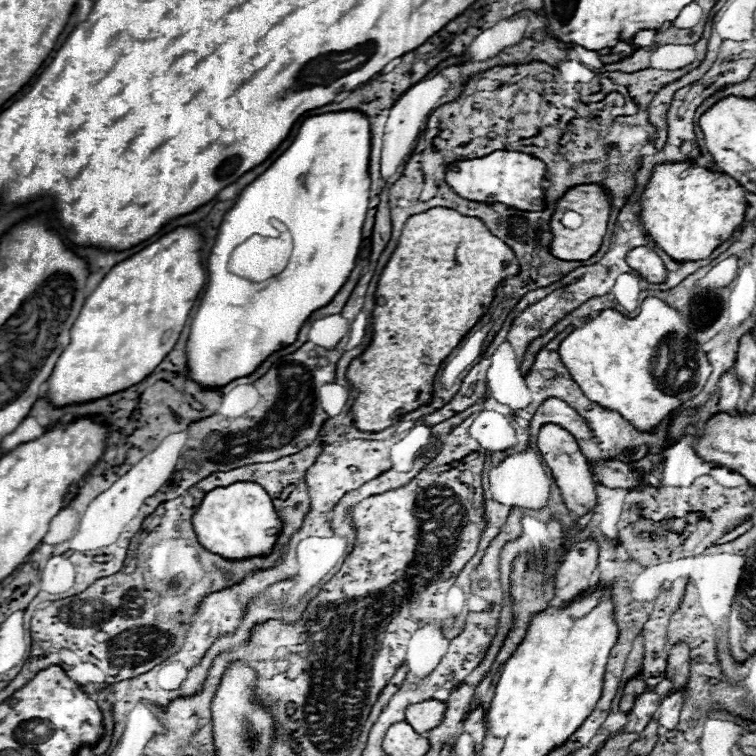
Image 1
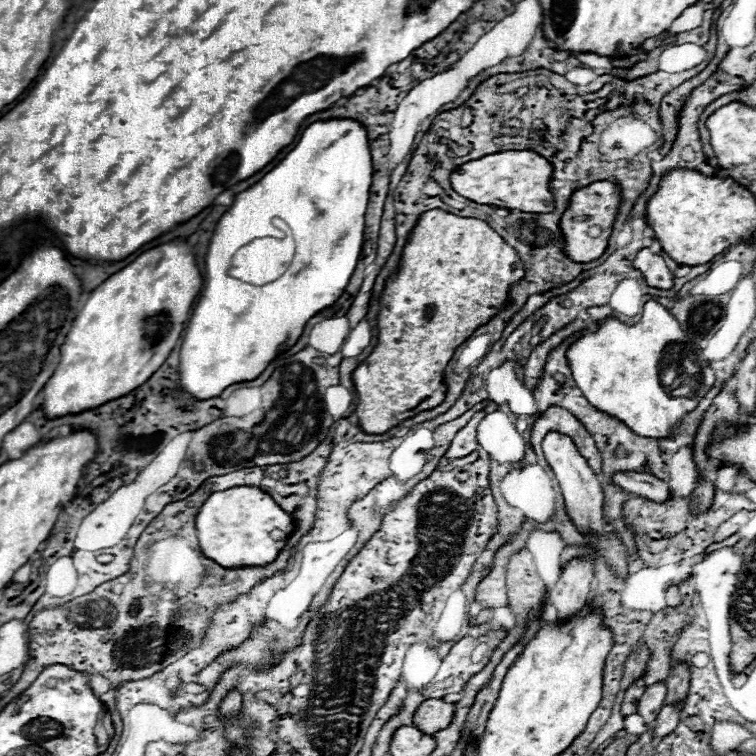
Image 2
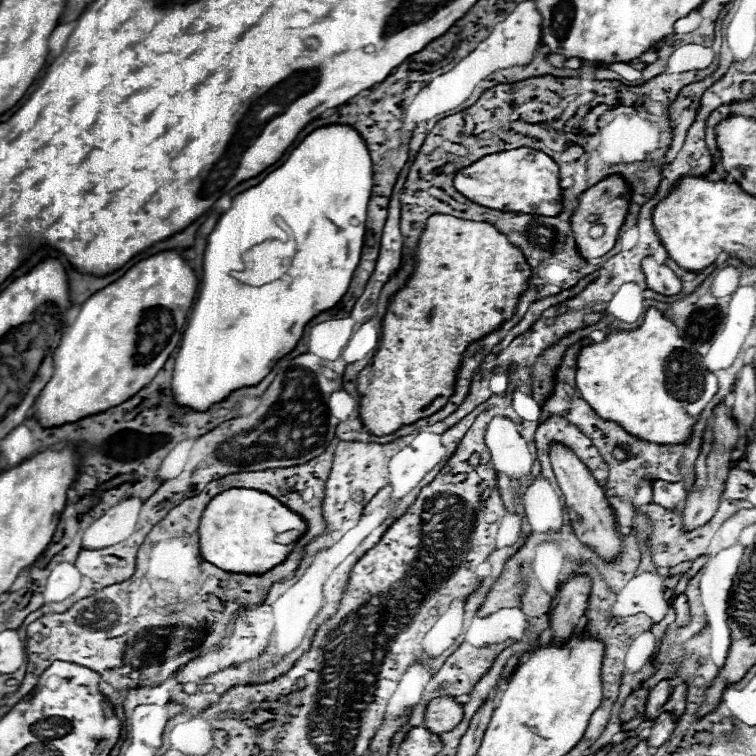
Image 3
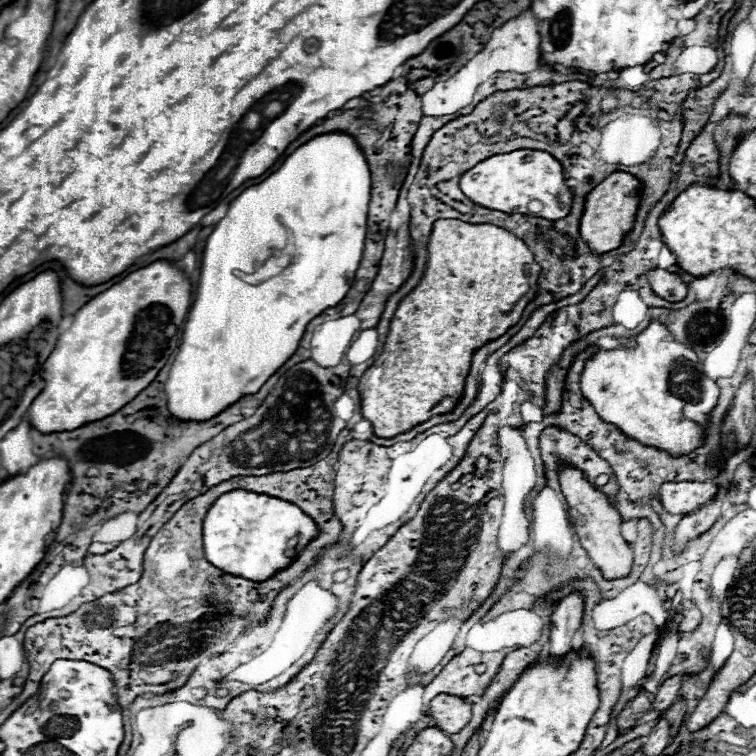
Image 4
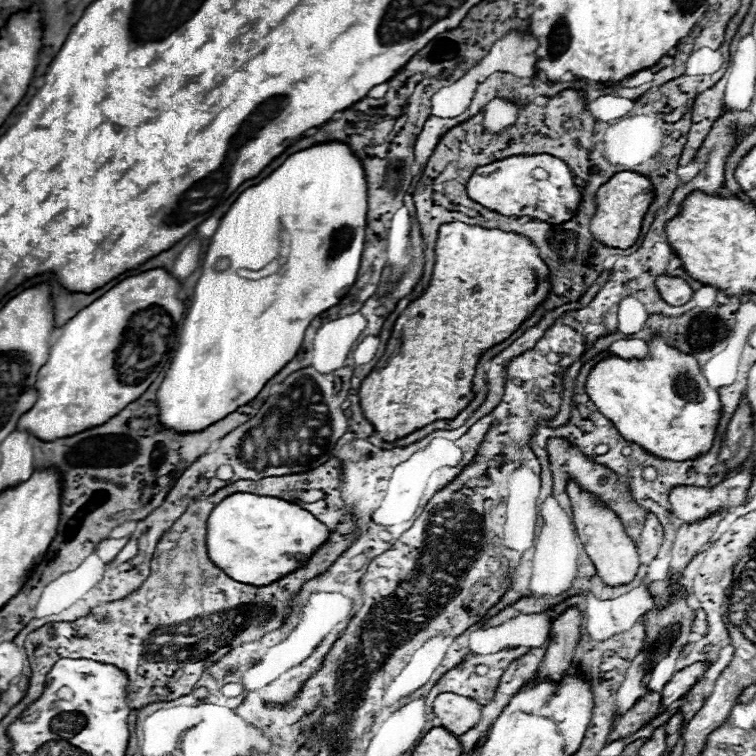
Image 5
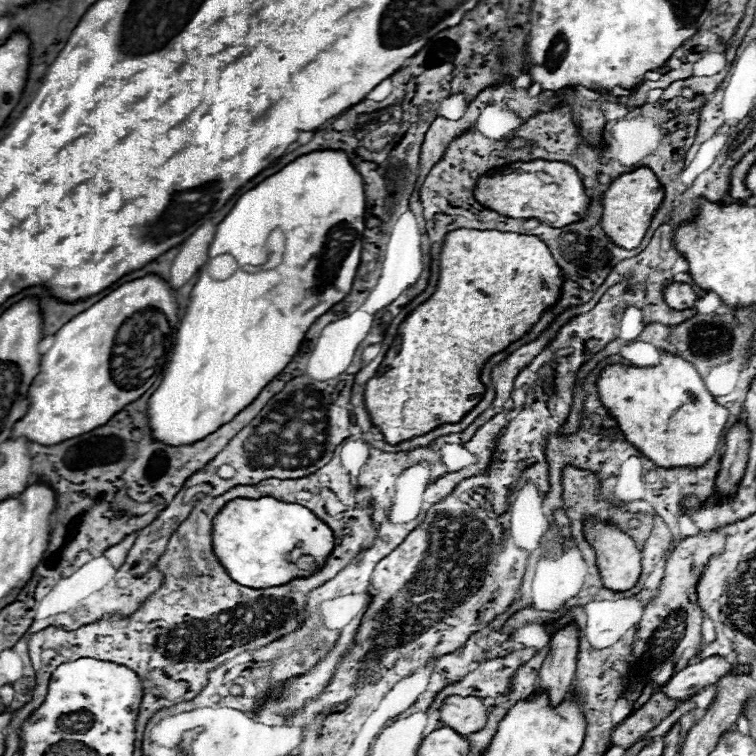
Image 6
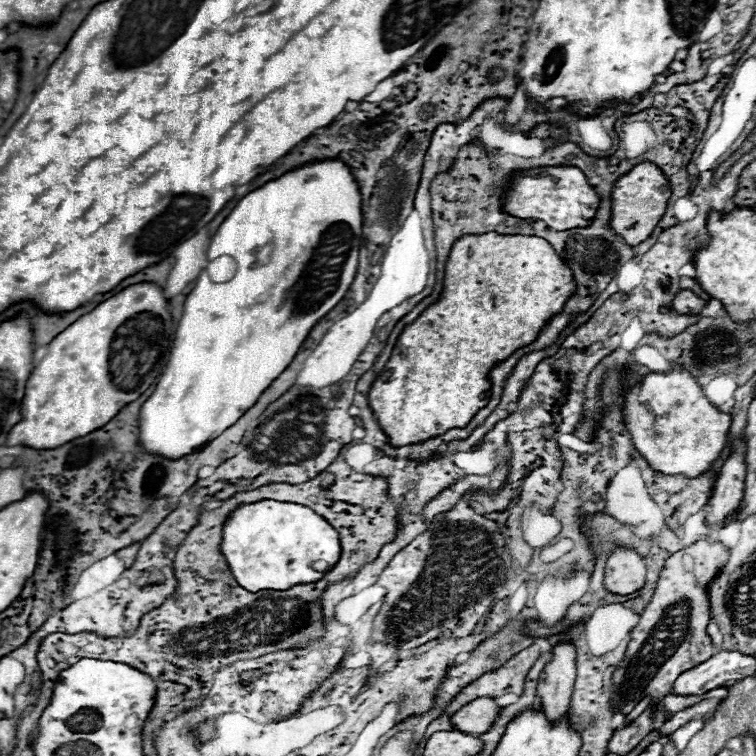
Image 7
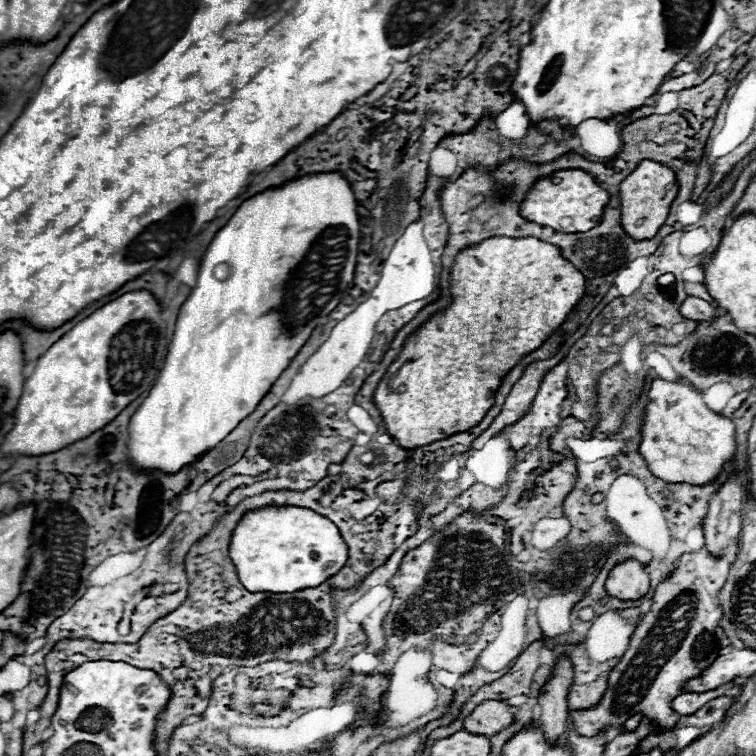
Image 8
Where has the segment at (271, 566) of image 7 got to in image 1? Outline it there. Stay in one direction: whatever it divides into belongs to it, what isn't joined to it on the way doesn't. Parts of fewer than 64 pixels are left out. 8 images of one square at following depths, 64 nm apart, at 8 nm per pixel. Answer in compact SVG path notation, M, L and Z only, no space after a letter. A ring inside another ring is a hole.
M234 482L230 486L218 486L210 490L196 514L192 516L194 532L200 544L224 558L246 558L246 556L260 556L268 554L276 542L272 530L280 530L282 522L272 506L270 496L266 490L256 482Z

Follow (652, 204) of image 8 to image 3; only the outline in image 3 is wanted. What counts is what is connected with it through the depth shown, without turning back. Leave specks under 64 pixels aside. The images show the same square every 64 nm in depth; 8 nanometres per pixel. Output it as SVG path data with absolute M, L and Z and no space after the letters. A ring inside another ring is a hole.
M608 176L578 196L578 208L576 208L576 214L572 214L572 236L576 238L576 246L580 246L580 254L584 254L584 258L588 258L588 260L600 258L612 250L618 230L628 212L628 200L630 200L630 190L628 190L628 184L624 182L624 178L620 178L620 176ZM594 224L604 226L602 238L590 238L588 230Z

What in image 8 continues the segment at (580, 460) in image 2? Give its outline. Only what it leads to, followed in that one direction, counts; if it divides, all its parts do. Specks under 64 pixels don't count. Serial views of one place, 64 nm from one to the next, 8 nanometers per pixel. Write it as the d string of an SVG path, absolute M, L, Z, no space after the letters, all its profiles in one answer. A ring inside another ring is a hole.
M624 560L618 562L608 578L606 578L606 592L620 600L638 600L650 588L650 578L644 566L638 560Z

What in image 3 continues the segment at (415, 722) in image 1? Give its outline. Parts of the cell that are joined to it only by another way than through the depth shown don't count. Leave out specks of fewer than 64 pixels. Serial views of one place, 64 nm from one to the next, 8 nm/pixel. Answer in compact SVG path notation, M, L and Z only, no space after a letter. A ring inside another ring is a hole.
M452 696L432 698L424 710L424 728L436 730L436 734L452 730L462 720L462 704L454 702Z

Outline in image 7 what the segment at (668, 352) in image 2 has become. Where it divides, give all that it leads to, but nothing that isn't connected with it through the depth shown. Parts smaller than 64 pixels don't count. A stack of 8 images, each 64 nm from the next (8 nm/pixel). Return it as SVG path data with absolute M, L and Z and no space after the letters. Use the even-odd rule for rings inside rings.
M672 364L670 372L650 372L642 376L624 388L622 400L622 420L632 444L656 472L696 478L712 466L728 440L730 414L720 412L704 396L696 378L682 366Z

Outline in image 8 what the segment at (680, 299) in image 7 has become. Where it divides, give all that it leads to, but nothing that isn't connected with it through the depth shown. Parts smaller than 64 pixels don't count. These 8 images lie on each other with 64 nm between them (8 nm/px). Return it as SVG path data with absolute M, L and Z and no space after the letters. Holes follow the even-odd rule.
M686 296L686 300L680 304L680 314L684 318L688 318L688 320L702 322L702 320L712 318L714 310L712 310L712 306L706 300L696 298L696 296Z

